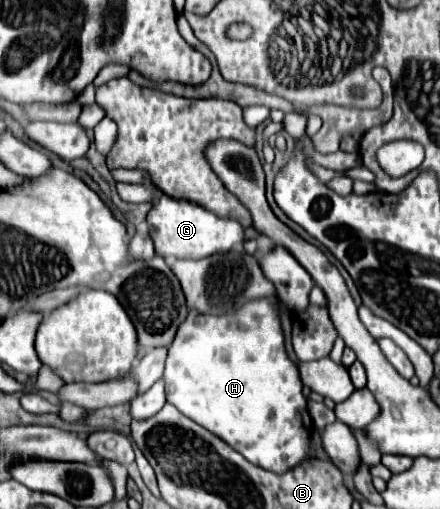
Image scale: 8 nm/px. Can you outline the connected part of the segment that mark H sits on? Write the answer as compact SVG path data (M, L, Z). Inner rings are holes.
M278 295L252 299L240 309L224 315L206 315L192 309L168 347L164 383L168 403L262 469L284 473L284 469L296 465L300 457L312 455L308 449L312 417L302 393L298 367L292 359L288 359L288 355L284 355Z

